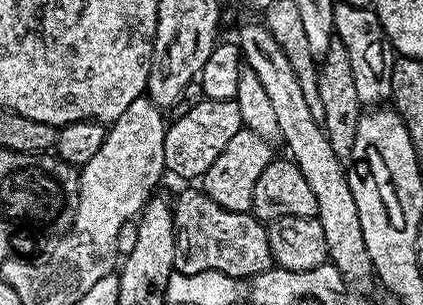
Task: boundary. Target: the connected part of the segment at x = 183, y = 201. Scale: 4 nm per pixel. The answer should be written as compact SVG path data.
M203 189L184 191L174 199L174 265L178 273L217 271L241 281L261 275L274 266L268 230L261 220L247 211L222 209Z

